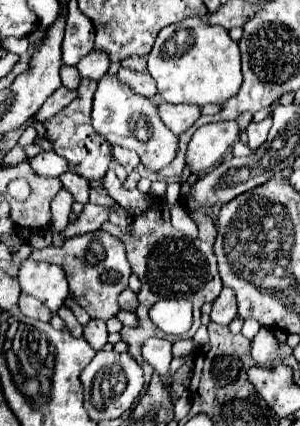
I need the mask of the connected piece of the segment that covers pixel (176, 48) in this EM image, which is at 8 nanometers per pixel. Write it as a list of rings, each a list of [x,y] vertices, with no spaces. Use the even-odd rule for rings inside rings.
[[[197,17],[183,19],[183,23],[173,23],[159,33],[149,53],[147,71],[157,81],[157,91],[163,101],[189,103],[199,107],[207,103],[225,103],[239,91],[243,81],[237,43],[223,27],[207,25]]]

